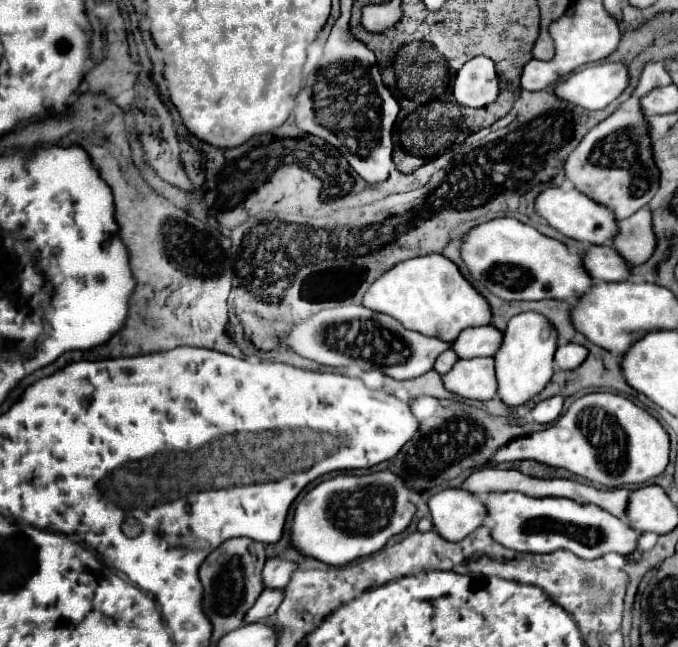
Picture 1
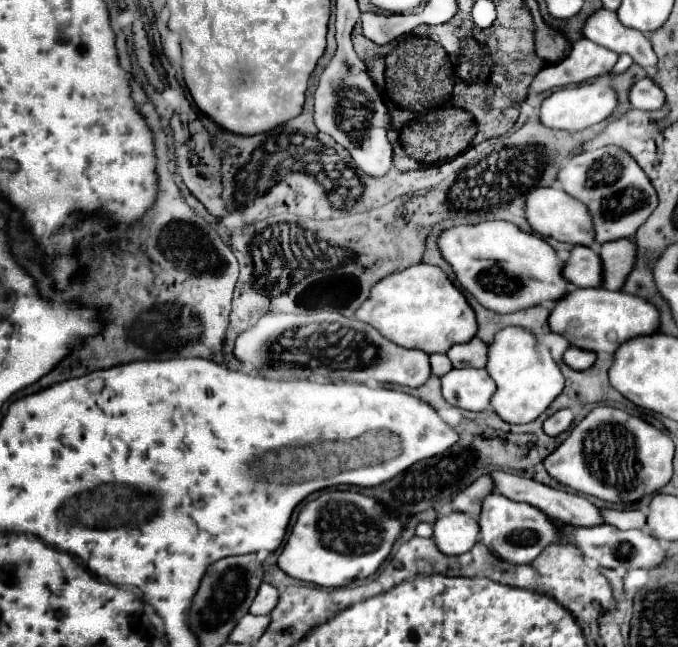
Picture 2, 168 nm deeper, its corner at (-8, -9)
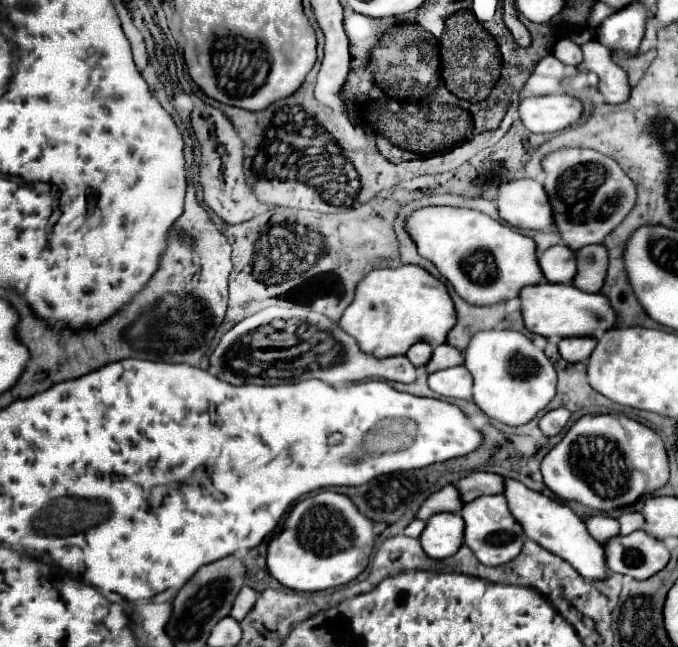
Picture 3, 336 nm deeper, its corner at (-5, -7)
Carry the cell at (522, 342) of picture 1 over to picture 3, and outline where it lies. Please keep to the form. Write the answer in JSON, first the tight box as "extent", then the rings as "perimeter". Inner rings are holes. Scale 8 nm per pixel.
{"extent":[463,331,557,425],"perimeter":[[[479,331],[471,337],[463,365],[473,375],[473,401],[491,419],[505,425],[529,423],[555,397],[557,373],[547,355],[517,331]]]}

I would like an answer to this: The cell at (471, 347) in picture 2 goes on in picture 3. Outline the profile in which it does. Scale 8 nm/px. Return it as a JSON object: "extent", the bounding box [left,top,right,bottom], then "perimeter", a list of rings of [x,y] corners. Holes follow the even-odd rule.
{"extent":[425,343,463,373],"perimeter":[[[443,343],[443,345],[439,345],[439,347],[433,351],[429,363],[425,365],[425,371],[427,371],[427,373],[435,373],[435,371],[439,371],[439,369],[455,367],[455,365],[461,365],[461,363],[463,363],[461,351],[455,349],[455,347],[451,347],[451,345],[447,345],[447,343]]]}

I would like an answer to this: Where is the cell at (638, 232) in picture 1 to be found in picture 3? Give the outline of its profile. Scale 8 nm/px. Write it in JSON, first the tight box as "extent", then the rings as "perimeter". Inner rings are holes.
{"extent":[573,245,607,293],"perimeter":[[[589,245],[575,251],[577,273],[573,285],[585,293],[599,293],[607,273],[607,251],[603,245]]]}

